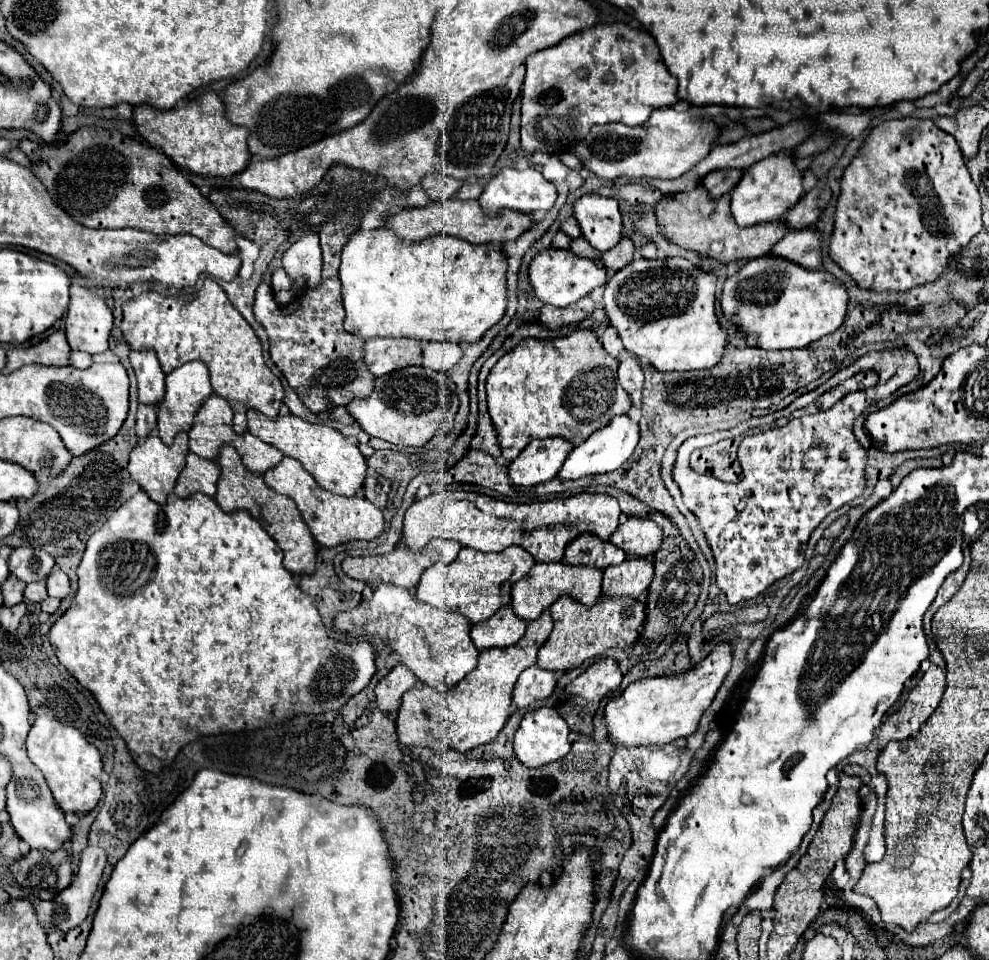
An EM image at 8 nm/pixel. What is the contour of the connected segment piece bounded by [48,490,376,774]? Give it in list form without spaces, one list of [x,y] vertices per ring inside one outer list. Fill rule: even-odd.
[[[140,490],[118,510],[114,510],[104,526],[90,536],[84,558],[78,566],[78,592],[72,600],[72,606],[52,624],[48,640],[58,662],[68,672],[72,672],[72,676],[88,692],[92,692],[112,728],[126,742],[136,766],[154,774],[168,766],[186,744],[198,740],[200,736],[258,730],[260,726],[282,726],[296,714],[324,714],[340,710],[354,694],[368,686],[370,678],[376,672],[374,648],[370,642],[360,640],[346,644],[328,638],[314,600],[294,584],[292,574],[282,566],[282,550],[268,536],[268,532],[246,510],[226,514],[214,498],[204,494],[194,494],[188,500],[170,494],[168,502],[164,506],[158,506],[148,498],[146,492]]]

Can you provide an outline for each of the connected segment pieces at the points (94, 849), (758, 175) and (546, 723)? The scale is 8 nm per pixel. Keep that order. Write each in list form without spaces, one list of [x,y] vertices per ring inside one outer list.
[[[86,846],[86,850],[82,852],[82,858],[80,858],[80,870],[76,872],[76,876],[74,876],[72,884],[68,886],[68,890],[62,890],[52,900],[36,900],[34,910],[36,910],[38,920],[40,920],[40,924],[42,924],[42,928],[44,928],[46,934],[52,932],[52,928],[66,934],[68,930],[80,926],[86,920],[92,896],[94,896],[96,886],[98,886],[98,882],[102,878],[104,866],[106,866],[106,852],[100,846]]]
[[[780,152],[752,164],[730,192],[730,210],[740,228],[780,220],[802,196],[802,172],[794,166],[790,152]]]
[[[538,708],[522,718],[520,728],[514,734],[514,754],[524,766],[540,768],[564,758],[568,752],[570,752],[570,730],[564,718],[554,708]]]

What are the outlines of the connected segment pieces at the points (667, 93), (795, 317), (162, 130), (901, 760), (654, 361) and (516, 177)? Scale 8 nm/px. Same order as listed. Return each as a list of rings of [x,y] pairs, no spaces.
[[[624,22],[594,24],[528,56],[526,78],[522,84],[522,148],[548,154],[568,152],[572,150],[572,140],[578,144],[594,124],[622,122],[628,126],[640,126],[650,118],[652,110],[678,102],[676,88],[678,80],[668,72],[660,50],[648,32],[636,30]]]
[[[762,256],[746,262],[724,282],[720,296],[724,316],[744,338],[756,336],[754,346],[762,350],[806,348],[810,342],[836,332],[844,322],[846,304],[848,292],[832,274],[804,270],[776,256]]]
[[[212,90],[202,92],[198,98],[172,110],[156,112],[150,106],[134,106],[134,122],[142,138],[146,138],[154,148],[160,148],[174,164],[192,174],[228,180],[248,166],[248,130],[244,126],[230,124],[230,120],[224,116],[222,100]]]
[[[928,718],[916,738],[890,742],[880,752],[876,768],[888,780],[884,820],[886,854],[880,862],[866,864],[862,878],[854,886],[854,892],[870,896],[878,904],[882,922],[912,932],[930,914],[934,914],[936,910],[944,910],[954,900],[962,870],[972,860],[972,852],[962,832],[964,802],[956,802],[956,770],[948,770],[948,766],[936,766],[936,718]]]
[[[678,256],[662,260],[634,258],[608,280],[604,312],[628,352],[648,360],[658,372],[688,372],[710,368],[724,354],[728,334],[718,324],[714,300],[714,272],[702,272]]]
[[[502,168],[500,174],[496,174],[484,192],[478,198],[482,212],[486,216],[496,216],[500,210],[514,210],[522,214],[538,214],[538,212],[548,212],[554,202],[556,202],[556,188],[550,180],[546,180],[538,170],[526,168],[526,170],[516,170],[516,168]]]

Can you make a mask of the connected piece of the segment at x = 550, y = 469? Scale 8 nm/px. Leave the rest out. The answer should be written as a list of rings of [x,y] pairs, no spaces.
[[[544,438],[528,444],[508,466],[508,476],[514,486],[534,486],[556,478],[564,458],[570,454],[572,446],[564,438]]]

